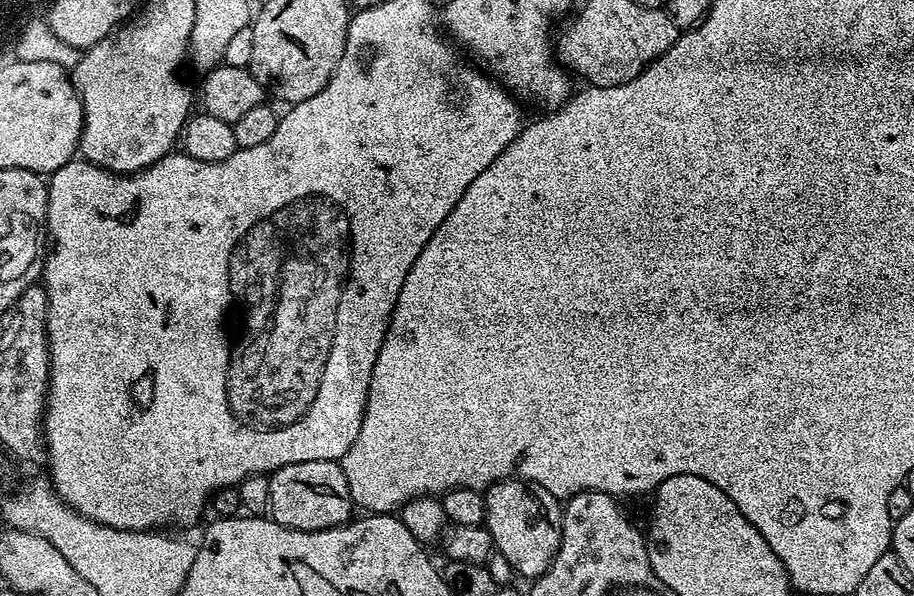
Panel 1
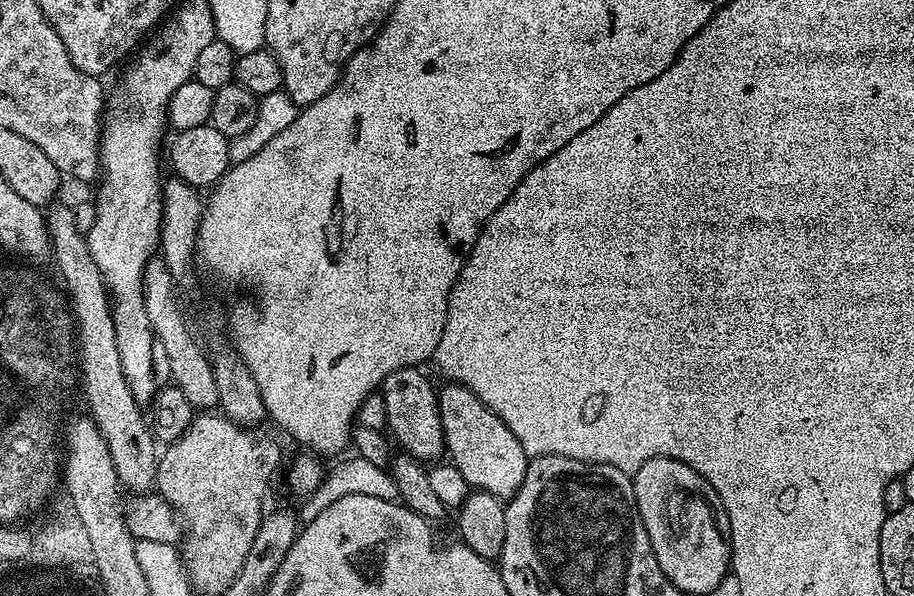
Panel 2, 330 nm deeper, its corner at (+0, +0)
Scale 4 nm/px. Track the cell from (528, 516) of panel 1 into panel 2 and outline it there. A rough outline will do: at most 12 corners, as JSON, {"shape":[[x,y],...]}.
{"shape":[[466,386],[438,392],[447,459],[510,498],[530,458]]}

